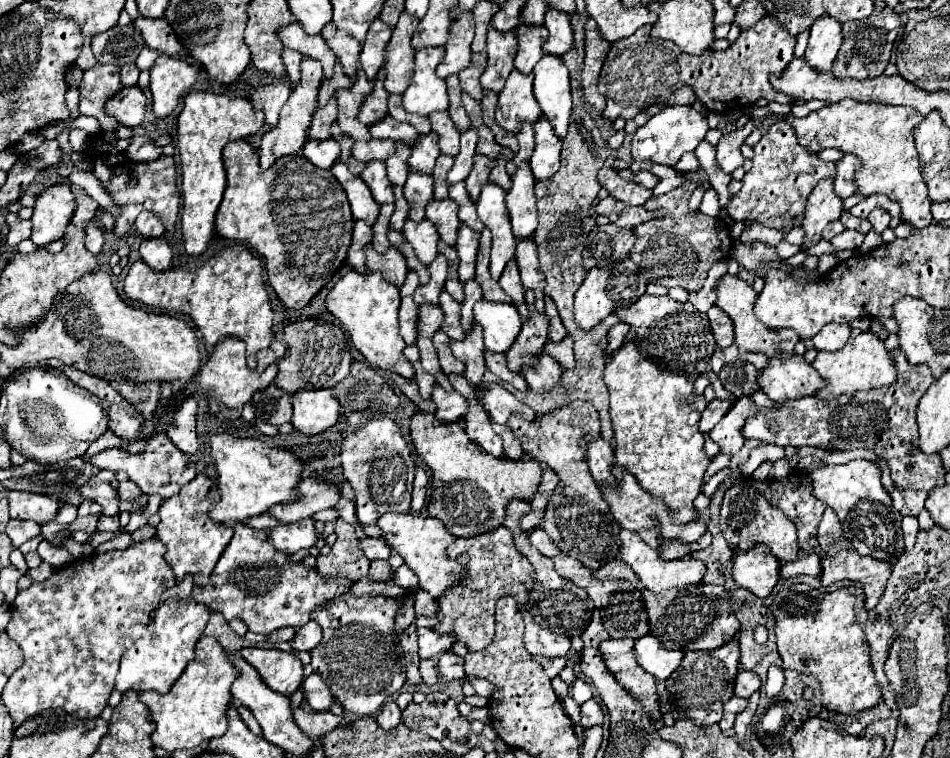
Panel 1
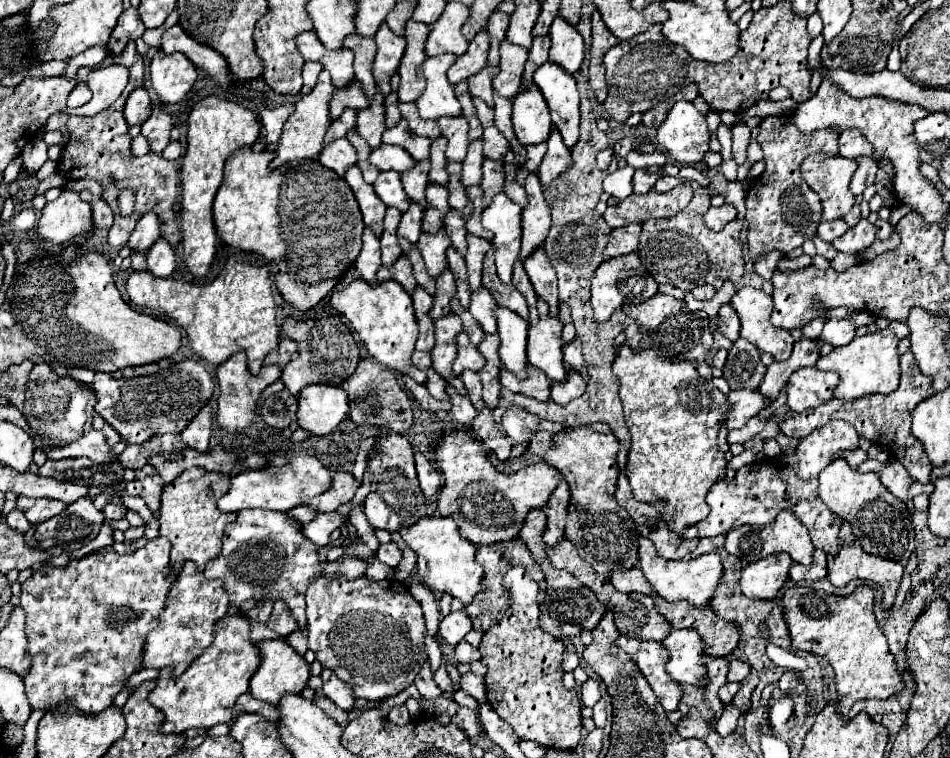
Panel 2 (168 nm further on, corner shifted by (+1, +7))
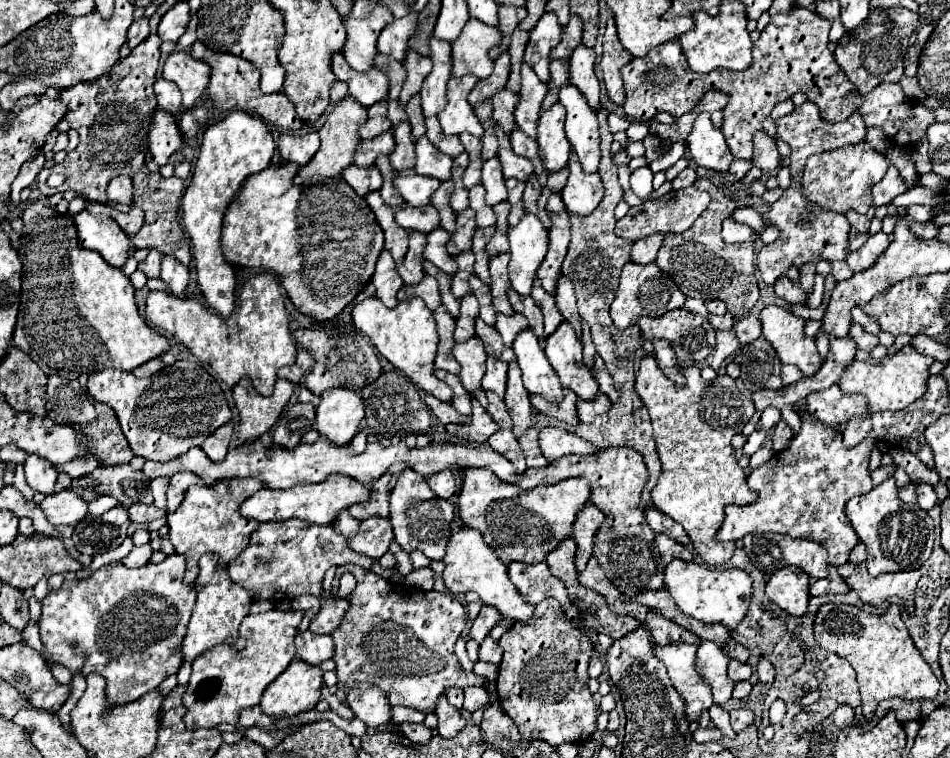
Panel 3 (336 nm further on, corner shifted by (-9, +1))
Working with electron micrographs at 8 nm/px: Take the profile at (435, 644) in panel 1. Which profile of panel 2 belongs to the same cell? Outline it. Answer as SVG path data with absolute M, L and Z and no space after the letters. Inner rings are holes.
M460 609L460 611L444 617L444 621L440 623L438 635L444 643L456 647L456 643L460 643L470 629L472 629L472 619L468 619L468 613L464 609Z

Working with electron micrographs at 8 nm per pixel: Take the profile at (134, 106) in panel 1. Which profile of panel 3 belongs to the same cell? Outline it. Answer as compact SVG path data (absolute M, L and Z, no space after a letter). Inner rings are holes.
M156 109L150 117L150 133L148 133L148 149L152 159L158 165L166 165L168 157L182 145L182 135L176 119L162 109Z

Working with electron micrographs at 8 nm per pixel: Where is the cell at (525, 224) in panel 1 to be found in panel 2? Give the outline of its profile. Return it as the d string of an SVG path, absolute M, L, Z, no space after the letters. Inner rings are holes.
M536 173L526 179L524 185L528 193L528 207L522 211L522 251L520 261L528 259L536 249L542 247L544 239L548 237L548 227L552 225L550 207L544 199L544 191Z

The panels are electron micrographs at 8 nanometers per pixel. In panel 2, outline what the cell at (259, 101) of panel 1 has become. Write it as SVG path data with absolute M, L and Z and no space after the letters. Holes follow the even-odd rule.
M286 103L286 105L278 105L278 107L262 107L260 111L260 119L264 125L264 133L266 133L266 141L276 147L276 143L280 141L284 123L288 121L288 117L292 115L294 105Z

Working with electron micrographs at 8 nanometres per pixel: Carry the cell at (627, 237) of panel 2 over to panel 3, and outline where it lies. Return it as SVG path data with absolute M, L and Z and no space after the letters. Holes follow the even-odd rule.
M654 233L650 237L642 237L642 239L634 241L630 261L640 263L640 265L652 263L656 259L656 253L658 253L660 245L662 245L662 235L660 233Z

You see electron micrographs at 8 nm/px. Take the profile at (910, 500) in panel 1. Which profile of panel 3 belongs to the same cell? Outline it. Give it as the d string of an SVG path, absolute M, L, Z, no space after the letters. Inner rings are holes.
M802 413L802 429L792 437L792 443L750 473L748 487L758 493L758 499L746 507L726 507L726 517L718 529L716 541L736 543L748 533L770 531L790 535L794 539L808 537L828 549L830 565L844 565L848 561L848 553L858 543L858 535L844 515L844 503L852 495L868 493L874 487L868 469L868 455L872 447L874 441L864 439L856 447L848 449L842 443L840 429L822 425L808 413Z

